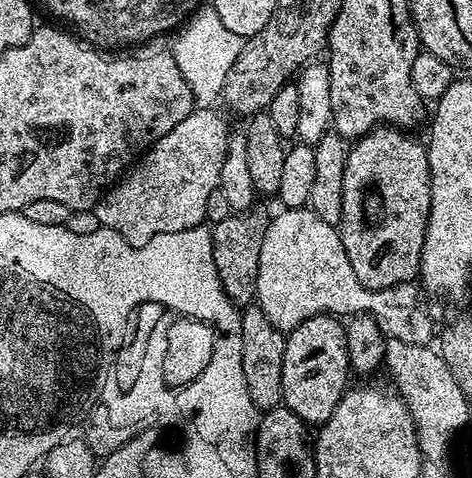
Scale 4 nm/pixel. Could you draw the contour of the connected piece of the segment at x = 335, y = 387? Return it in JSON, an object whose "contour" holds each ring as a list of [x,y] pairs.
{"contour":[[[328,313],[312,316],[287,332],[284,341],[280,398],[283,406],[294,412],[305,425],[326,422],[349,386],[346,329],[339,322],[339,318]]]}

